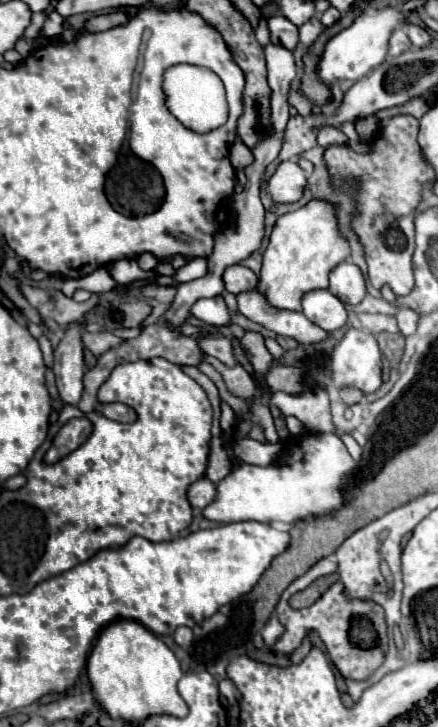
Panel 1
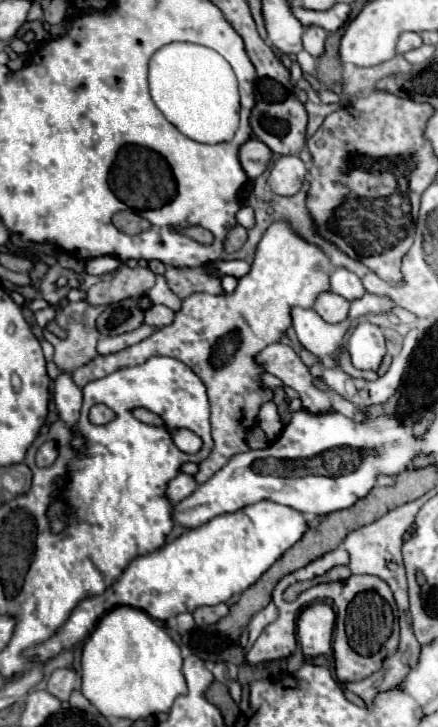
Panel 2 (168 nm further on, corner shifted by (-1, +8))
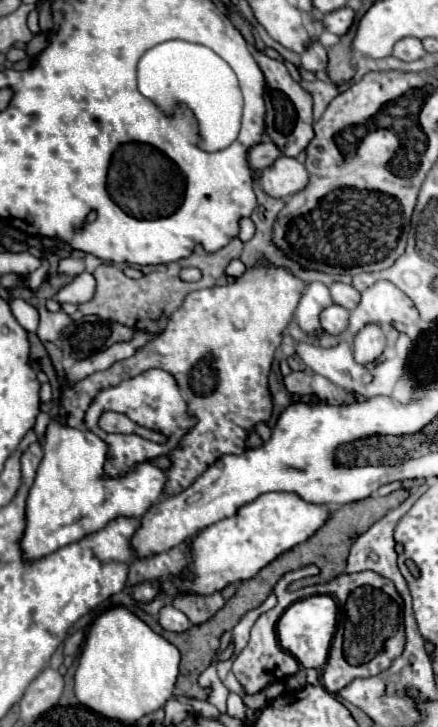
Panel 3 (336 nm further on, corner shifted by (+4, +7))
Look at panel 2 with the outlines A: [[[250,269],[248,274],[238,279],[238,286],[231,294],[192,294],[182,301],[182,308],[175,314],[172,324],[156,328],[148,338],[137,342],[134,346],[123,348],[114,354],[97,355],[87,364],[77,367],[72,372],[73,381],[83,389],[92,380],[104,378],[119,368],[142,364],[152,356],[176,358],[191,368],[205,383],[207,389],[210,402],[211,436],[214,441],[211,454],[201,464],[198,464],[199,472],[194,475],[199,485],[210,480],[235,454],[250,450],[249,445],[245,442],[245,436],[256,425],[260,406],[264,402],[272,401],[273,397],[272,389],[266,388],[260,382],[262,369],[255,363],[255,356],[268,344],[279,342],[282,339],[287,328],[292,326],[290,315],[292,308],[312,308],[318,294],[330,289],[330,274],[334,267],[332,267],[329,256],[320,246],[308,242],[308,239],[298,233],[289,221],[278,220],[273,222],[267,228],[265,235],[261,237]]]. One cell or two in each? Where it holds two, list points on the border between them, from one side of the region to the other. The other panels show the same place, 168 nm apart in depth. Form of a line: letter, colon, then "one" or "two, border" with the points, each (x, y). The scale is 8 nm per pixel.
A: one

